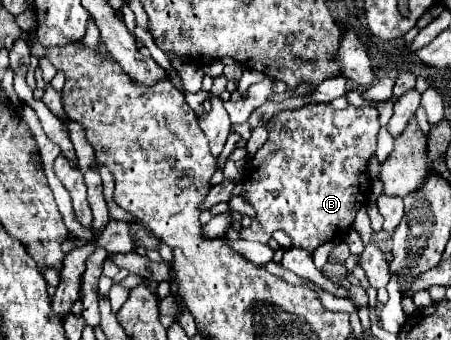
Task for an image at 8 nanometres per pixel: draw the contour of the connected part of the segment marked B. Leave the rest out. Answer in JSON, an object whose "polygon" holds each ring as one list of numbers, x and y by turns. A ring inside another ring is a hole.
{"polygon":[[309,103,295,111,279,111,269,125,267,141,245,163,241,197,255,209,255,217,247,229,239,229,241,239,267,243,273,231,283,229,291,235,293,245,313,253,319,245,339,239,355,221,359,207,367,203,371,183,367,179,369,159,375,157,379,135,379,119,373,107,353,107,339,111,327,103]]}

